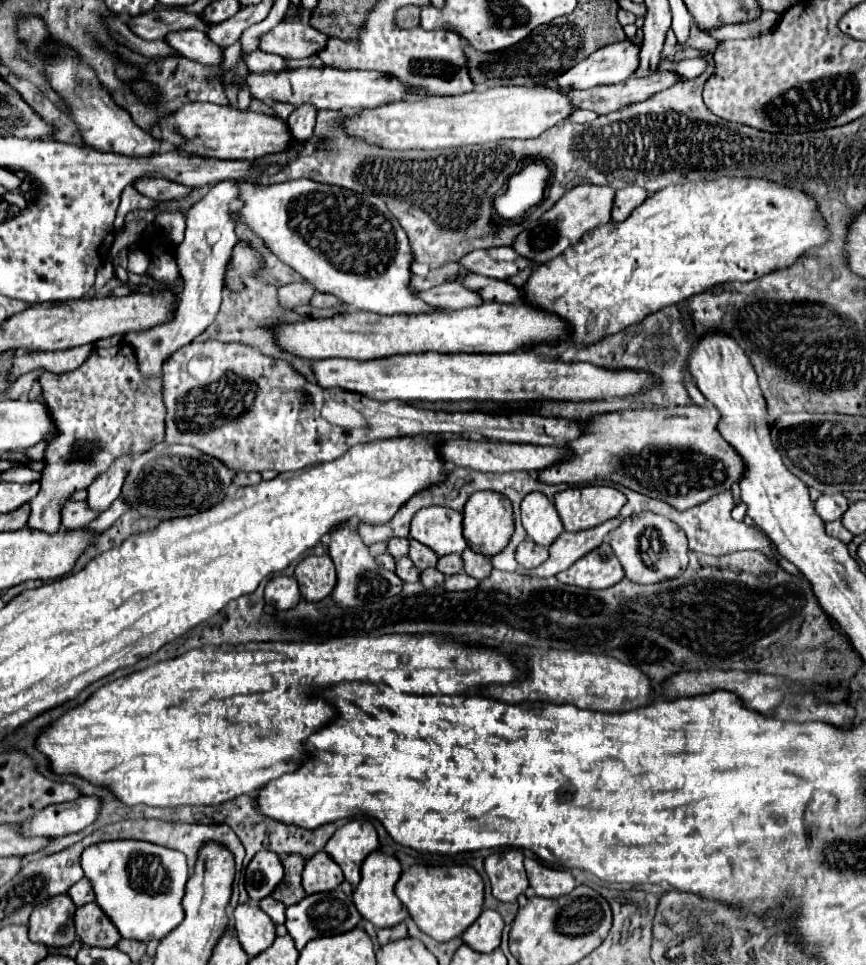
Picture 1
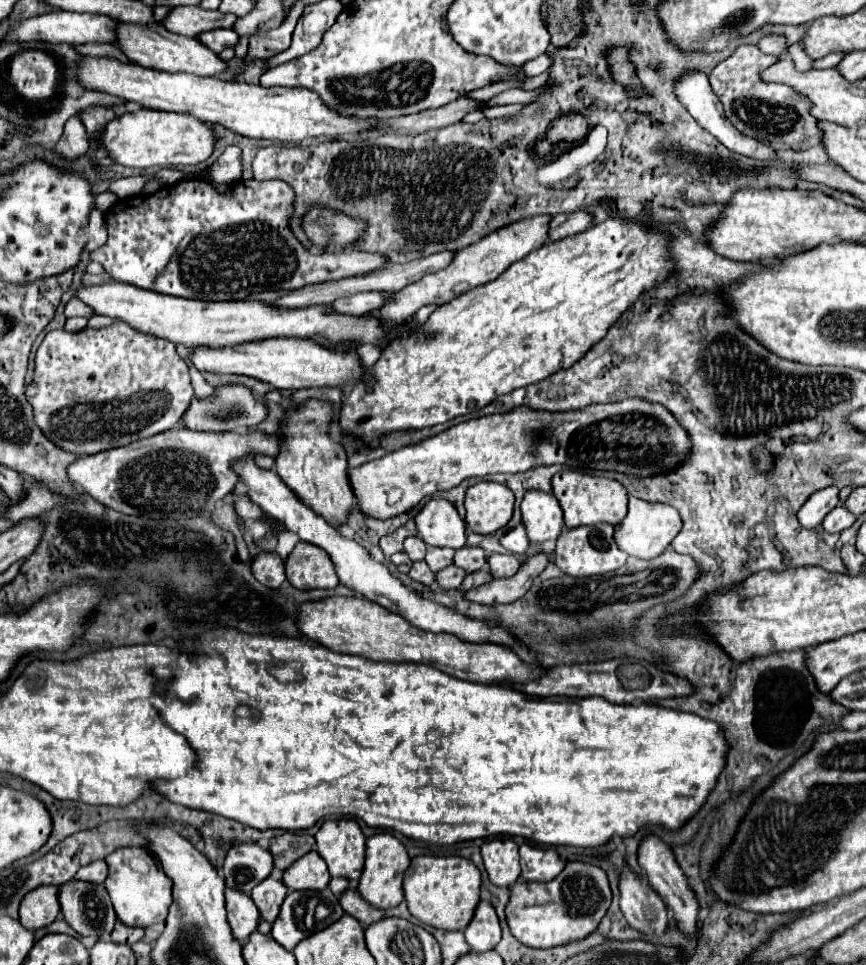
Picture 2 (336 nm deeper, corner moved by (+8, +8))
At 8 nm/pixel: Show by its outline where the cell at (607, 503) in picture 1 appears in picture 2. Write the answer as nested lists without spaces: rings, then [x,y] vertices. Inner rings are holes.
[[[564,470],[552,478],[552,492],[562,506],[566,528],[578,528],[578,526],[600,524],[600,522],[620,524],[620,520],[626,516],[626,510],[628,510],[626,508],[626,504],[628,504],[626,488],[618,480],[610,480],[610,478],[588,476],[588,474],[580,474],[574,470]]]

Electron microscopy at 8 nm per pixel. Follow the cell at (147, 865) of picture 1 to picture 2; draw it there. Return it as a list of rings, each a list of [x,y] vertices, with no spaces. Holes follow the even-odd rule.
[[[124,846],[116,848],[104,860],[108,864],[108,878],[104,886],[110,894],[118,920],[138,928],[148,928],[152,924],[164,922],[172,904],[172,880],[166,876],[154,856],[150,856],[150,852],[142,846]]]

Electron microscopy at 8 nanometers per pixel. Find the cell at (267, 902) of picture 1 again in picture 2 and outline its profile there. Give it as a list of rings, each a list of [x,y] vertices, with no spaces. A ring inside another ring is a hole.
[[[268,876],[266,880],[262,880],[254,890],[252,890],[252,900],[254,904],[258,906],[260,910],[260,916],[266,920],[266,922],[274,922],[276,916],[278,916],[278,910],[280,910],[280,904],[284,902],[288,894],[288,888],[284,886],[282,880],[274,878],[274,876]]]

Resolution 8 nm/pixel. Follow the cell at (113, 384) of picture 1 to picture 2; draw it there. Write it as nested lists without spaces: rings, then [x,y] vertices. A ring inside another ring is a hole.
[[[124,322],[100,330],[84,328],[74,334],[66,330],[48,332],[36,352],[34,380],[26,386],[26,400],[34,408],[34,424],[58,448],[78,456],[128,446],[174,428],[192,396],[188,366],[176,354],[176,346],[170,340],[138,332]]]

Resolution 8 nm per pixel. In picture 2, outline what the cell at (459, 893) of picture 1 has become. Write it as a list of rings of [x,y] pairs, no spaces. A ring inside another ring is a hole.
[[[416,856],[404,874],[408,910],[422,924],[440,930],[464,930],[480,902],[480,870],[460,856]]]

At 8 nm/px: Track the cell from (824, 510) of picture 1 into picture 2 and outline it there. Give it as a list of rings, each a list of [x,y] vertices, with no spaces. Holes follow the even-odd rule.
[[[824,488],[820,492],[814,492],[806,502],[804,506],[798,510],[798,520],[804,528],[816,528],[822,524],[824,516],[836,508],[840,504],[840,498],[838,498],[838,488]]]

